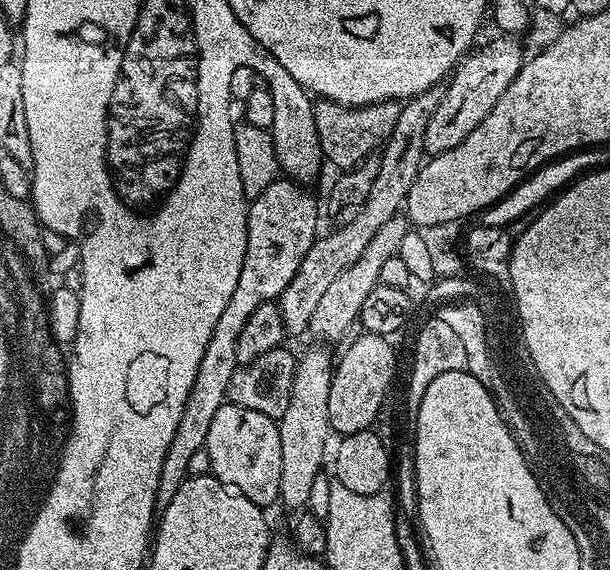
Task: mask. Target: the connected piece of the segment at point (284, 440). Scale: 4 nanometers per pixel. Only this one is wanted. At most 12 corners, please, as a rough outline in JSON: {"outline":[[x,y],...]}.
{"outline":[[329,347],[297,357],[280,434],[281,503],[305,509],[332,436]]}

